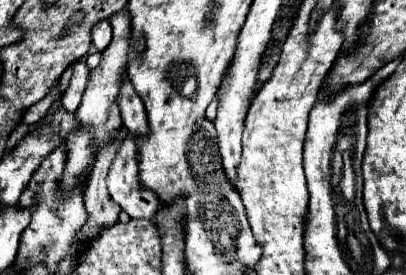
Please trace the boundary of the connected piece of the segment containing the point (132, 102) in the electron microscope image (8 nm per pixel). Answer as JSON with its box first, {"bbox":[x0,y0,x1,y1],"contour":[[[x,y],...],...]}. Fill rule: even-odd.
{"bbox":[119,76,147,134],"contour":[[[123,76],[123,82],[119,84],[119,110],[123,116],[123,126],[131,134],[145,134],[147,132],[147,116],[143,102],[139,100],[139,94],[135,92],[131,80]]]}

